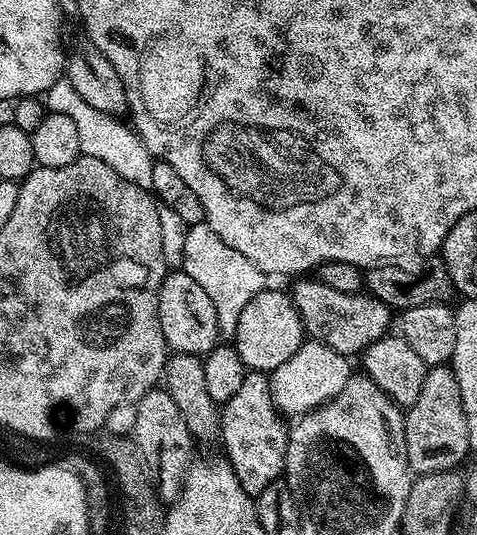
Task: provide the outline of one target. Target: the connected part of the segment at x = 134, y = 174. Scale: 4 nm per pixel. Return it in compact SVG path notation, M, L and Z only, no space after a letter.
M66 79L53 83L53 87L47 89L45 104L50 112L60 113L68 119L73 119L73 124L77 127L77 135L81 139L82 156L101 159L101 163L113 167L113 171L117 171L121 179L129 183L137 183L137 187L150 190L155 161L130 124L120 118L105 115L105 111L97 111L97 107L89 107L89 103L85 103L85 99L81 99L81 95L73 91L73 87Z

